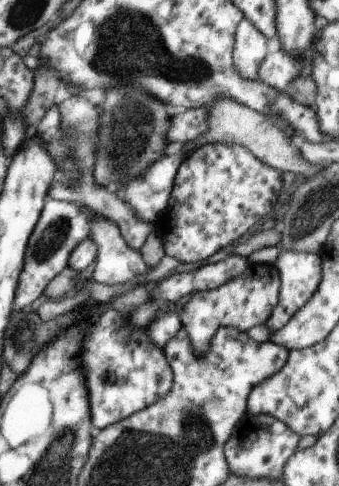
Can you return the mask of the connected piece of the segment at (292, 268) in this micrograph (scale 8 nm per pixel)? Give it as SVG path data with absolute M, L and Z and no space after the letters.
M283 250L279 252L274 266L279 272L280 288L277 303L264 323L270 333L281 329L292 318L292 315L313 295L321 277L320 257L309 252Z

